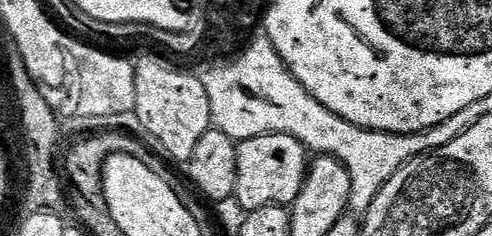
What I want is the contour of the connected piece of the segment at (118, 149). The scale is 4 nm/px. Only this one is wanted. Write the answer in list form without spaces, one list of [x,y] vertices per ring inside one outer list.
[[[114,131],[114,133],[96,133],[93,137],[88,137],[85,141],[78,142],[68,153],[68,177],[72,180],[72,185],[76,188],[77,195],[94,212],[101,213],[101,215],[107,214],[108,212],[108,204],[104,198],[104,164],[106,163],[106,159],[110,159],[110,155],[118,155],[119,153],[134,155],[134,159],[142,159],[142,163],[146,163],[146,167],[150,167],[154,171],[154,175],[158,175],[158,179],[166,179],[166,183],[170,183],[170,187],[177,195],[182,198],[189,196],[189,182],[183,176],[180,178],[171,169],[173,166],[163,156],[157,155],[153,150],[149,149],[143,140],[121,131]]]

